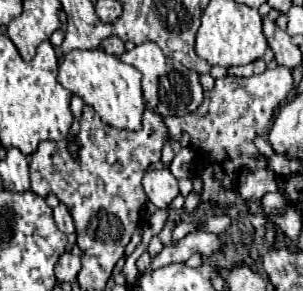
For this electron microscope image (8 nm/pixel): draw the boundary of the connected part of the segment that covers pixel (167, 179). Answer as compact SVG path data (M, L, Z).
M152 169L148 170L142 179L143 188L147 198L157 206L169 206L171 200L179 194L179 186L177 186L177 178L171 174L170 170Z

